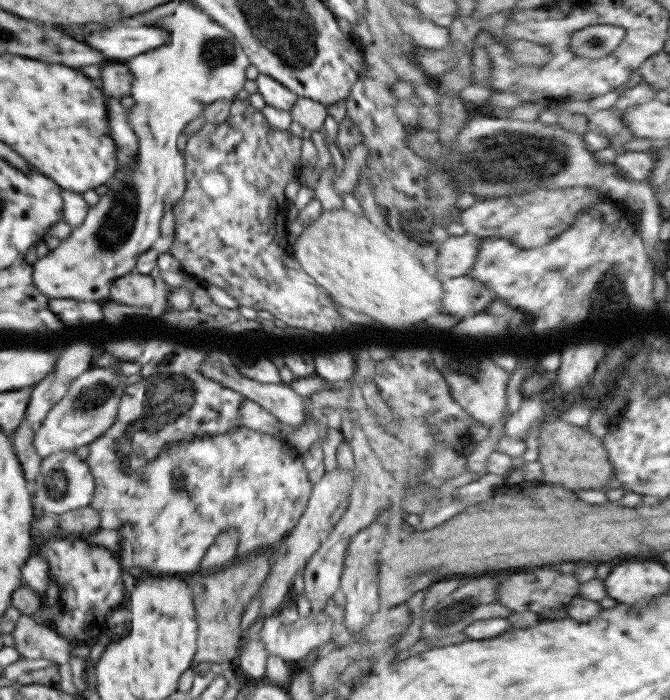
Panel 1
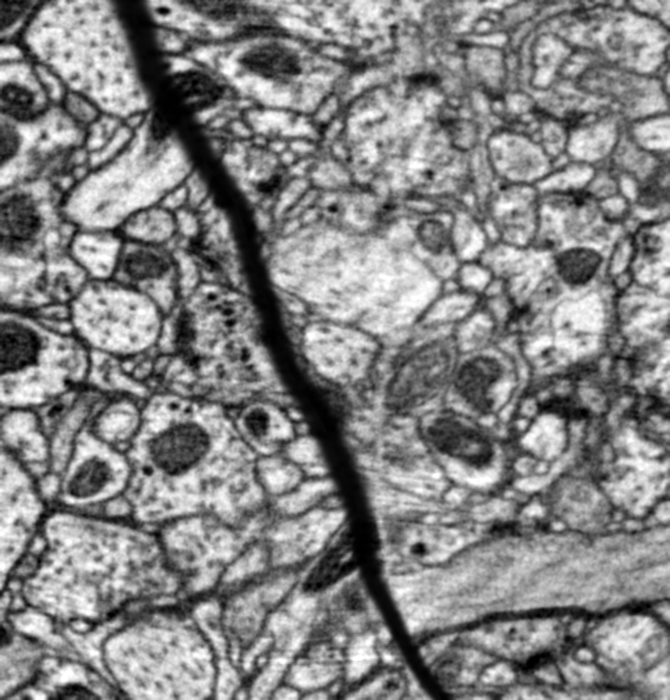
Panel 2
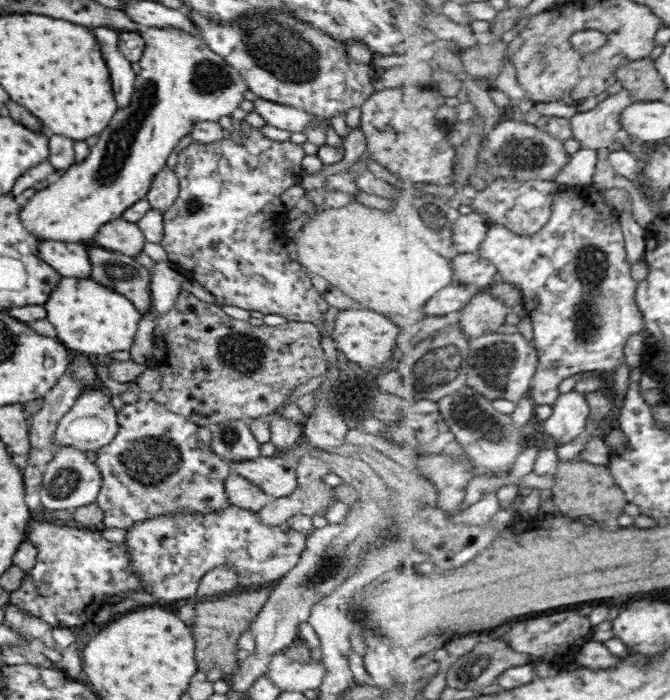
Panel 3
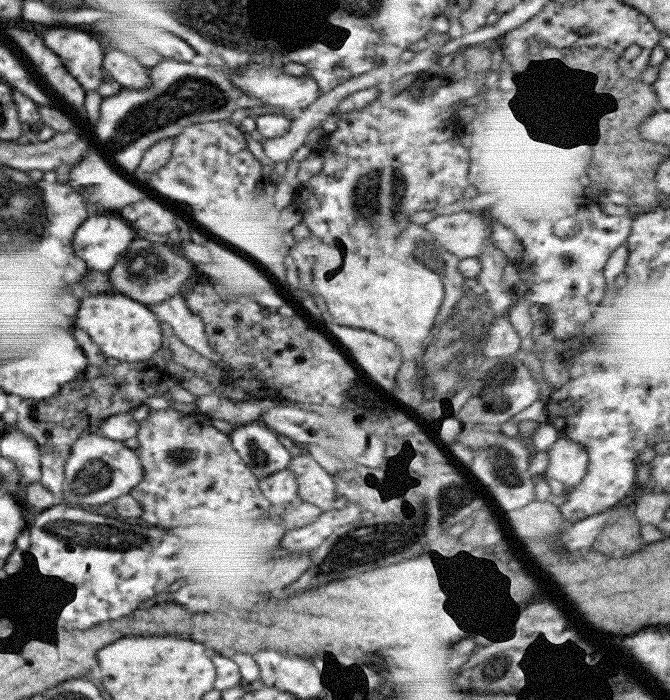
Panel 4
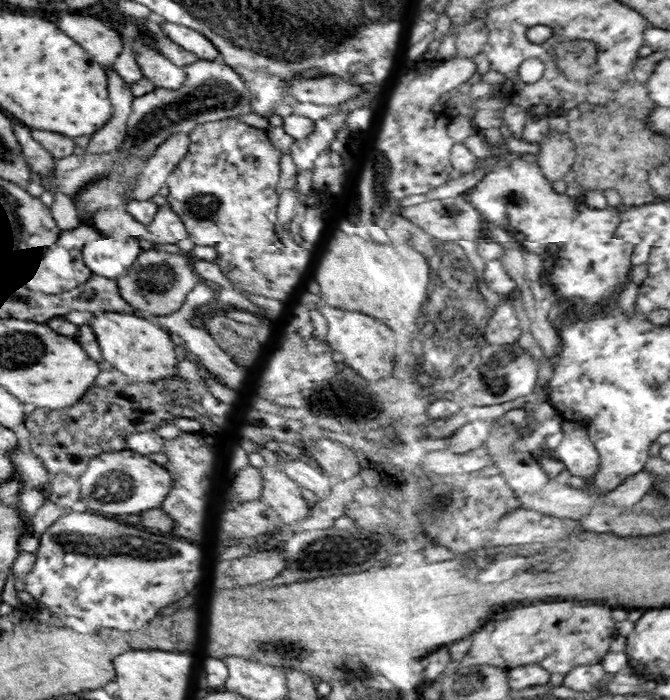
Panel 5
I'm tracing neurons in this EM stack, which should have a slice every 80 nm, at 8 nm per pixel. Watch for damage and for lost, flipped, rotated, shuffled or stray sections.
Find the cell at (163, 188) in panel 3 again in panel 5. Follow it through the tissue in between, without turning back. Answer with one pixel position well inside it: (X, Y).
(166, 226)

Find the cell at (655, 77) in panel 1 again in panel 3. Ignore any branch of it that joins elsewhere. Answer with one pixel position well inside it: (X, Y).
(641, 77)

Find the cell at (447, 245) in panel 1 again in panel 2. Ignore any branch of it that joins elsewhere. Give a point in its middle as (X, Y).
(469, 236)

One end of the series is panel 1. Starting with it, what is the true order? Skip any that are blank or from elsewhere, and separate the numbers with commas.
1, 3, 2, 4, 5

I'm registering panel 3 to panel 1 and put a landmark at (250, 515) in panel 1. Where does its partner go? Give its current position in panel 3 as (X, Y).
(240, 567)

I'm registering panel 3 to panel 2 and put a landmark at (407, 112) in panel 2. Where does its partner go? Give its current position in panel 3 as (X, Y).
(414, 115)

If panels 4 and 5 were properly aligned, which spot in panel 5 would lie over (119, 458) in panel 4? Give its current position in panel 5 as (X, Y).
(137, 471)

